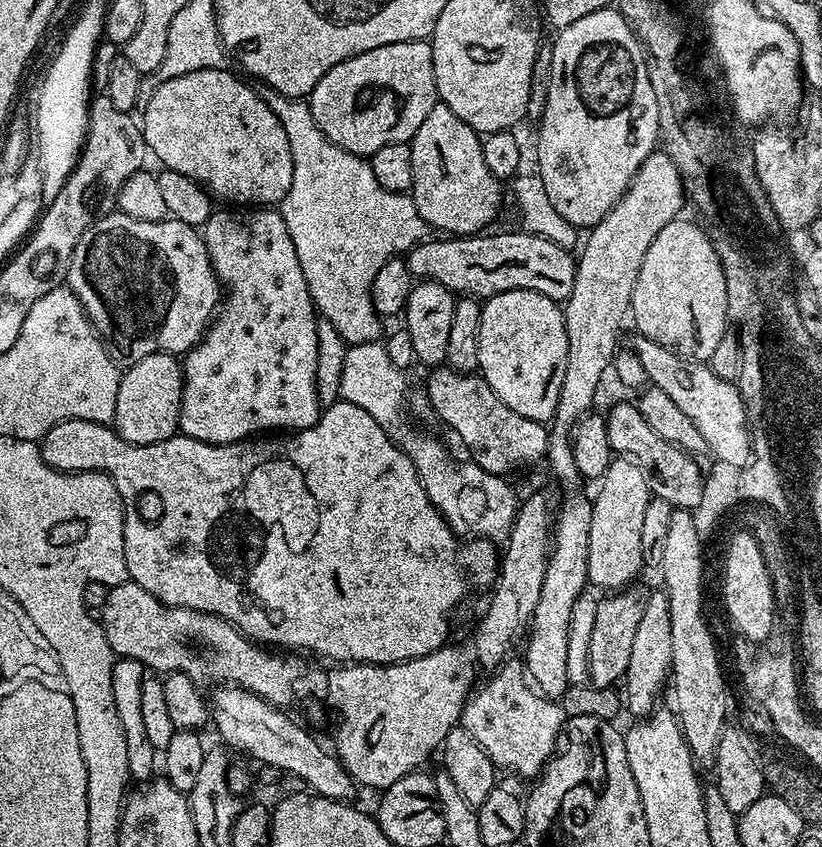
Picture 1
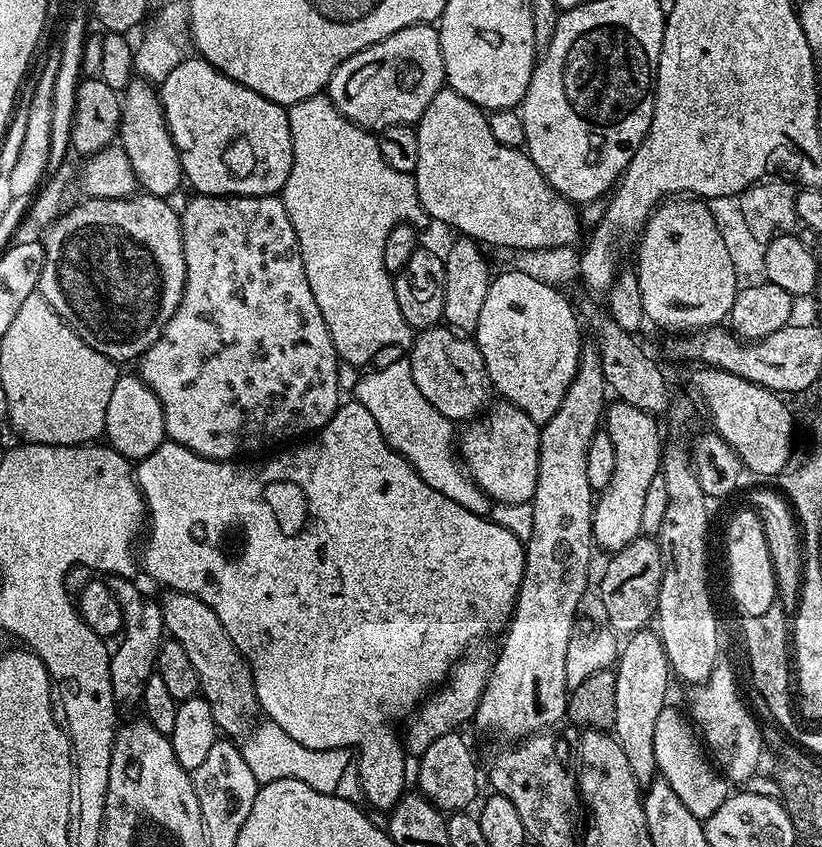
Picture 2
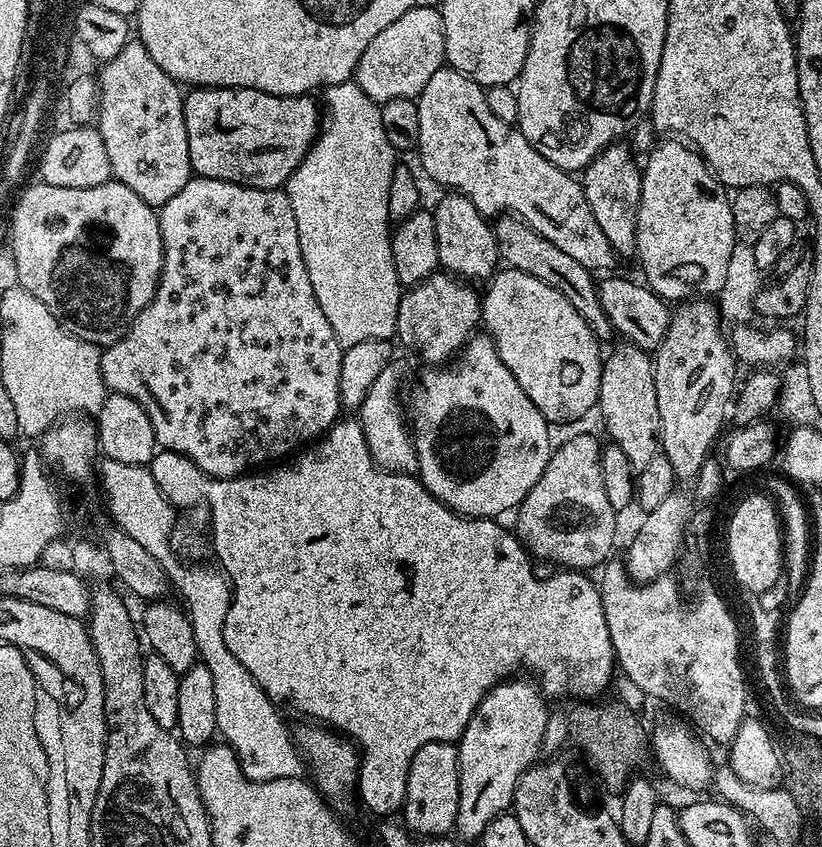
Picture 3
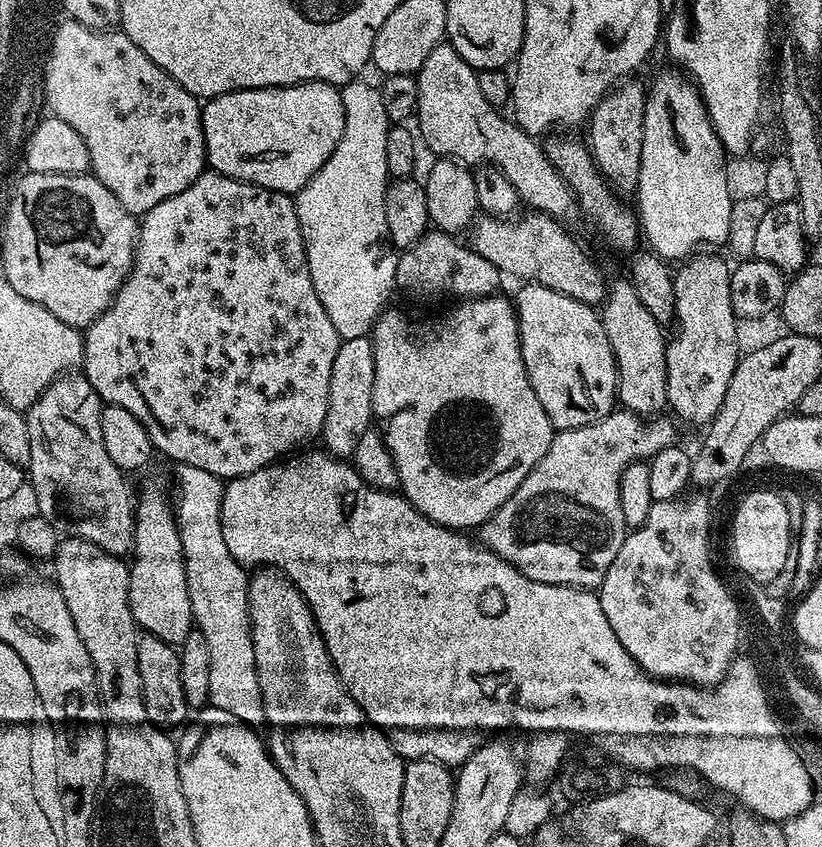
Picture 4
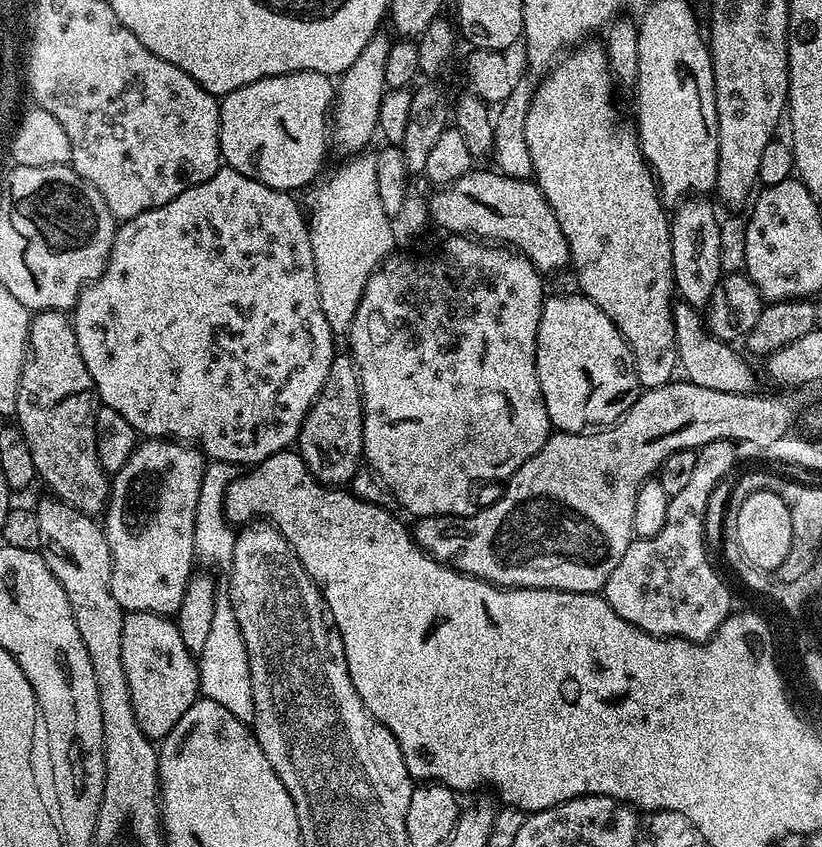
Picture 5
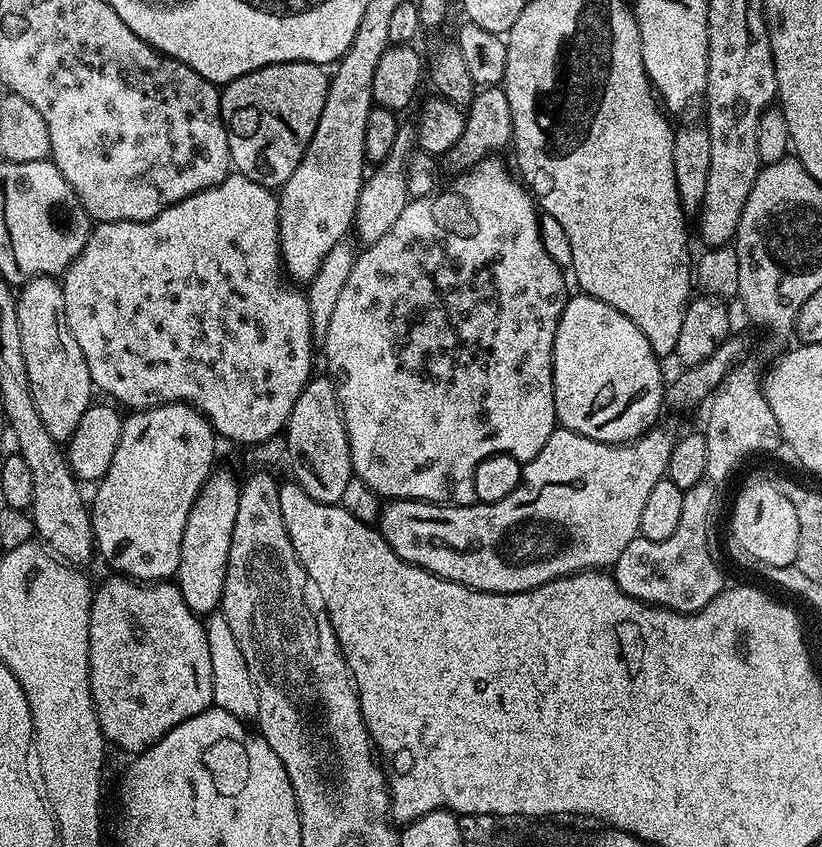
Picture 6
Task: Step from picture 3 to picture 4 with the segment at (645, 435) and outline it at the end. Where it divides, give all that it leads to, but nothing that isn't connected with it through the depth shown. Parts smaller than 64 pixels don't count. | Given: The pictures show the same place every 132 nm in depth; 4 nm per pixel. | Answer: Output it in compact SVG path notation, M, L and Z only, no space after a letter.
M620 278L616 285L607 289L607 297L598 312L604 324L606 338L612 347L616 363L616 395L627 411L641 418L652 418L665 411L666 394L666 339L665 329L642 306L634 286L627 279Z

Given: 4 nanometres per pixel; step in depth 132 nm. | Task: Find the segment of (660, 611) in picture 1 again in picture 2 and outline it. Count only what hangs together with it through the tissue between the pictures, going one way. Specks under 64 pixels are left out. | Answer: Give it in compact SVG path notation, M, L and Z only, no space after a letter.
M640 629L627 637L628 642L618 654L616 673L616 714L613 735L626 754L635 780L646 788L655 780L658 769L654 758L654 729L658 716L667 705L668 680L671 668L659 633L653 629Z

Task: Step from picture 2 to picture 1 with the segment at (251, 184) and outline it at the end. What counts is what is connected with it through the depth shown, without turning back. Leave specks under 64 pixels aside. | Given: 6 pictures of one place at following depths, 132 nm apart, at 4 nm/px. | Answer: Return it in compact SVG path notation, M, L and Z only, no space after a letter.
M227 67L211 68L203 72L194 70L190 74L182 74L178 78L170 78L154 90L150 102L143 105L144 127L142 133L147 151L152 152L161 160L161 165L170 170L178 170L178 174L186 174L186 178L194 178L203 188L207 188L209 193L217 201L229 200L232 206L276 206L283 201L284 195L290 190L290 182L294 178L294 166L292 165L292 155L290 154L290 142L286 142L286 130L282 130L282 122L274 118L274 110L262 99L259 91L251 83L243 84L234 73L228 72Z

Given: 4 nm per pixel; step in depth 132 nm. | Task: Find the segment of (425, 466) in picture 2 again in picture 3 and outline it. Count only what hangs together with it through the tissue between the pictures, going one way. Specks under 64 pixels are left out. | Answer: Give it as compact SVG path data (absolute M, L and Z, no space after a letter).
M390 362L374 378L366 398L362 398L362 406L358 410L358 419L362 426L362 434L366 434L366 446L370 450L370 458L379 468L394 474L416 476L418 473L418 454L412 441L409 421L406 419L406 408L399 400L400 383L404 380L404 368L397 362Z

